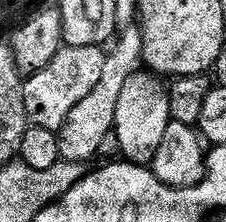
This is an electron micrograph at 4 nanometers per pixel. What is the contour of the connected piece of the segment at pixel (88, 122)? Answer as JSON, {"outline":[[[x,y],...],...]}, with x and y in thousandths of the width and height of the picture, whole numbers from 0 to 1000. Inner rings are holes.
{"outline":[[[588,122],[535,144],[535,158],[500,189],[496,216],[469,243],[460,324],[447,329],[442,360],[425,369],[425,392],[407,392],[403,419],[363,459],[336,464],[283,572],[257,595],[265,698],[279,725],[376,748],[465,662],[469,631],[482,640],[504,595],[513,459],[531,450],[549,374],[566,374],[575,342],[633,306],[637,176],[624,126]]]}

